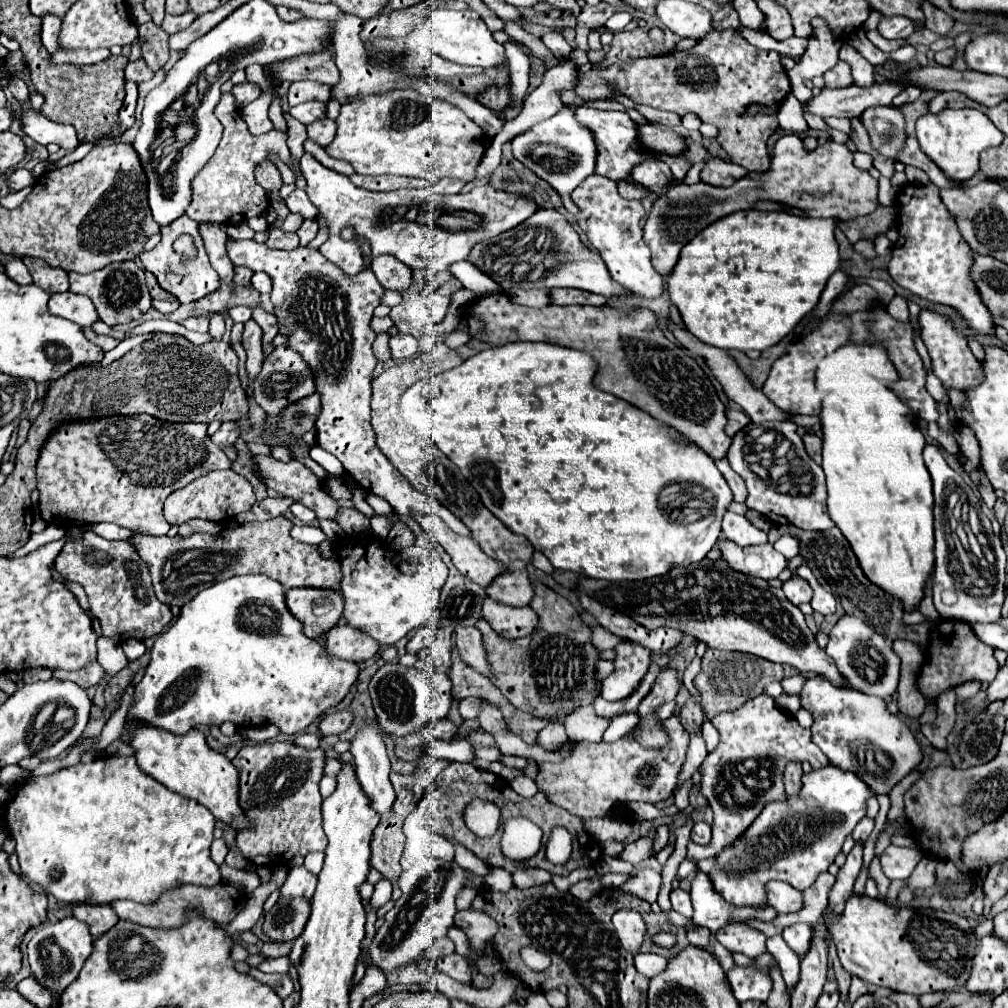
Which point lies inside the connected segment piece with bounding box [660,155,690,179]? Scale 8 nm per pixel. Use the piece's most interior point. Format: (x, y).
(678, 165)

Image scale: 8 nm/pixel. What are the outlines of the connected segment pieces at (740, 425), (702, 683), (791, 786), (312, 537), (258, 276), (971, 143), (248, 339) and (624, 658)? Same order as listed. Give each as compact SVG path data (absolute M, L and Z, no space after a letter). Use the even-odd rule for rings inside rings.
M728 409L726 415L728 415L728 425L726 425L726 435L728 435L728 437L734 437L740 429L744 429L744 427L750 423L748 415L744 415L742 411L732 411L732 409Z
M706 649L702 657L702 669L694 679L694 685L702 693L702 707L706 715L712 719L712 715L718 715L720 711L738 709L744 701L760 695L768 683L782 681L782 679L784 679L784 669L778 663L768 663L766 659L760 659L750 653ZM762 671L766 671L766 677L762 675Z
M792 761L786 765L786 773L784 773L784 785L786 785L786 793L790 797L798 797L800 789L802 789L802 763Z
M306 525L306 527L294 527L292 529L292 537L296 541L302 541L302 543L310 543L310 545L320 545L326 541L326 535L314 527L314 525Z
M254 273L252 275L252 287L260 293L270 293L272 291L272 279L266 273Z
M942 109L940 113L926 113L916 121L916 135L922 151L926 151L934 163L940 163L948 179L958 183L970 179L978 171L978 159L984 149L1004 141L996 125L978 109Z
M254 319L244 323L242 345L244 345L246 355L248 355L248 359L246 359L248 379L252 379L252 375L256 375L256 371L260 371L260 363L264 359L264 353L262 353L262 329Z
M622 641L616 647L616 669L612 675L602 679L602 697L606 701L622 701L630 697L650 667L650 655L644 647L636 647L636 643Z

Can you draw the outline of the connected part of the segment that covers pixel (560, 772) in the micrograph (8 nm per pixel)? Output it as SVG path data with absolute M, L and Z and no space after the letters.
M672 715L664 721L664 727L670 735L670 745L664 749L644 749L630 735L624 735L614 743L576 743L574 753L562 763L542 763L538 769L538 789L546 793L546 797L568 809L582 819L602 817L610 811L616 801L646 801L658 803L672 795L676 787L676 775L686 759L688 733L684 731L680 719Z

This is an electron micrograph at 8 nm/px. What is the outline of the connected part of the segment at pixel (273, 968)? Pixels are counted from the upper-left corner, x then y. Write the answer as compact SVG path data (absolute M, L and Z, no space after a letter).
M278 957L278 959L268 959L264 961L258 969L266 973L288 973L290 971L290 957Z

